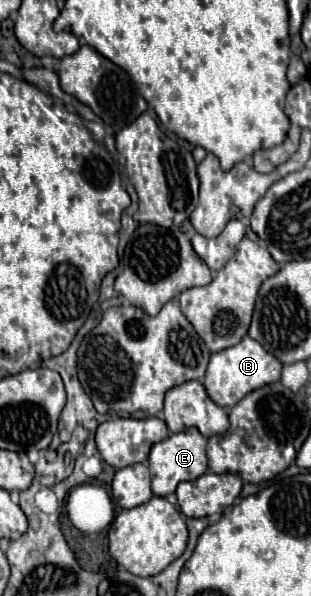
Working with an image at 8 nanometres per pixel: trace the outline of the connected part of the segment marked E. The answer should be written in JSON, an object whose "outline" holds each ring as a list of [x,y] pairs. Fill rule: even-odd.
{"outline":[[[187,429],[181,433],[173,433],[167,439],[155,443],[149,453],[149,471],[151,471],[151,489],[155,495],[167,497],[175,493],[175,487],[181,481],[193,481],[201,477],[207,467],[207,455],[205,455],[207,439],[199,433],[199,429]]]}

